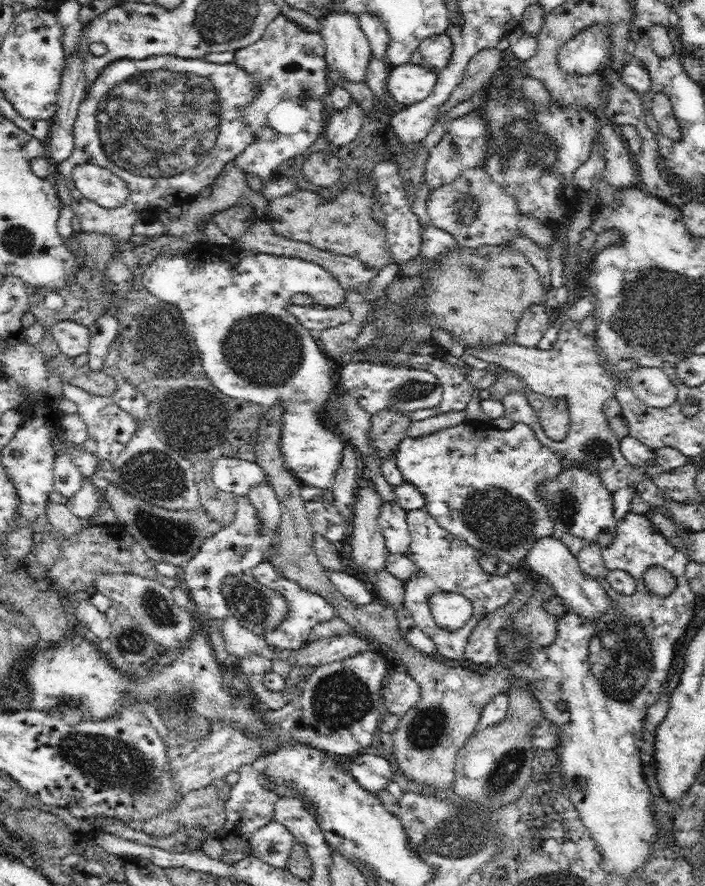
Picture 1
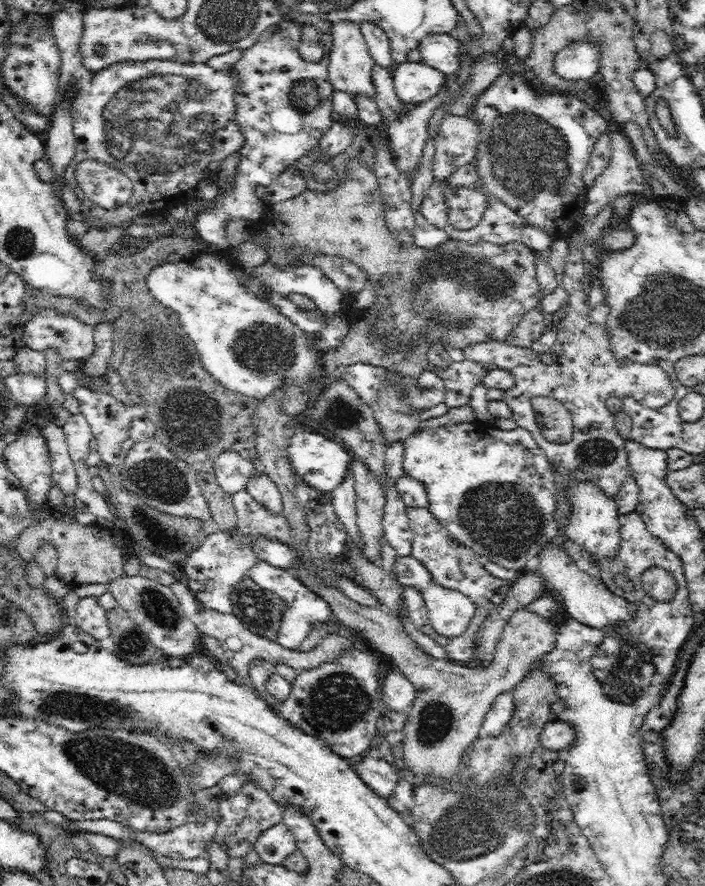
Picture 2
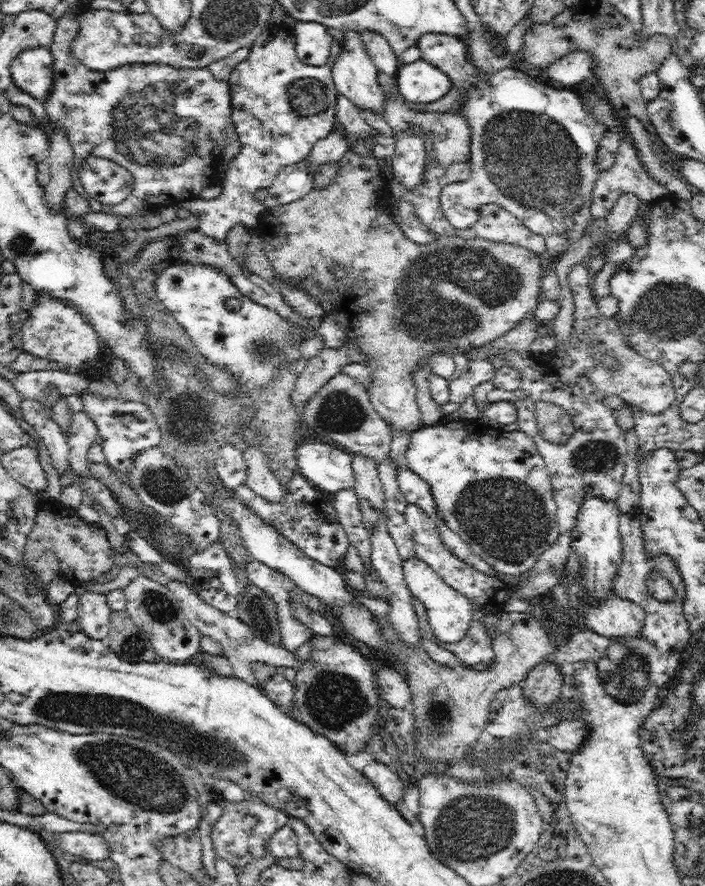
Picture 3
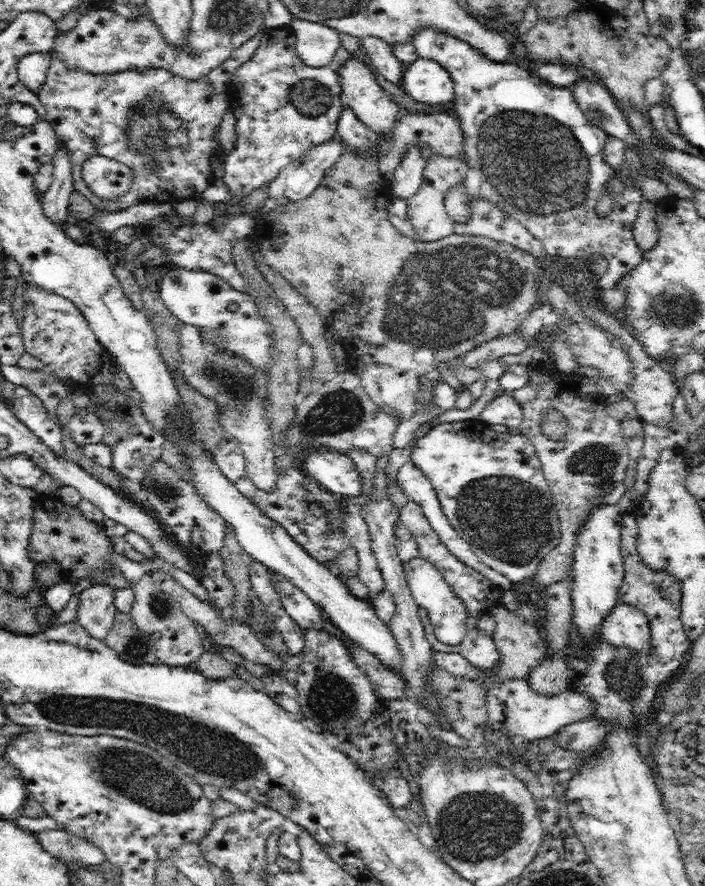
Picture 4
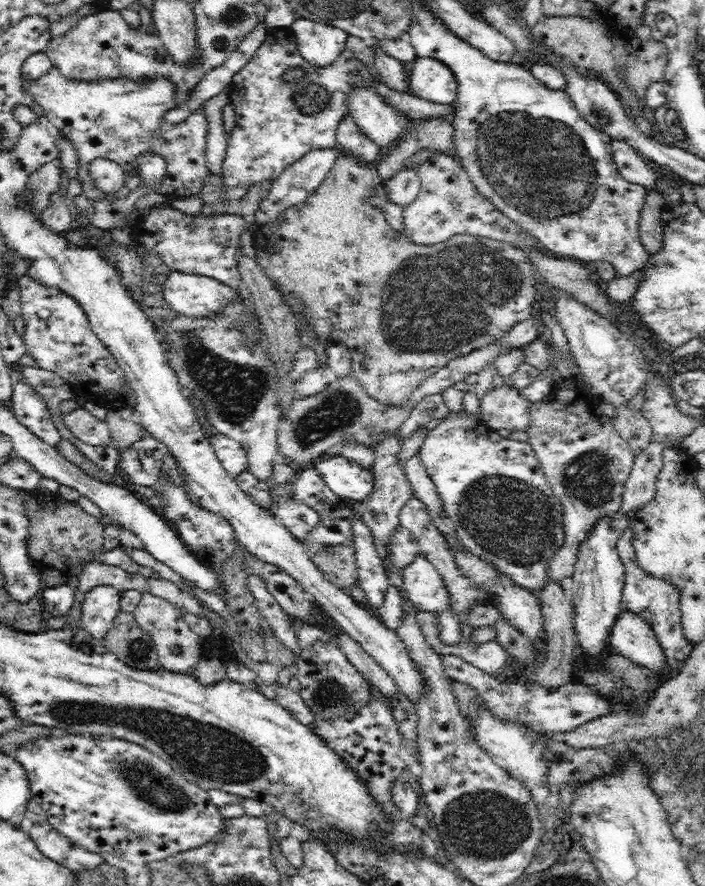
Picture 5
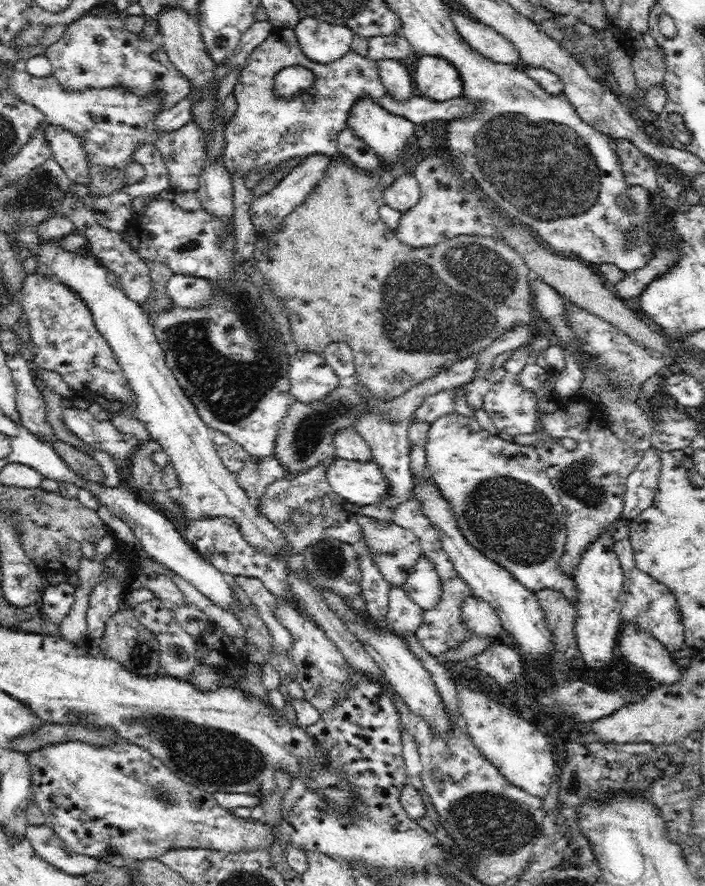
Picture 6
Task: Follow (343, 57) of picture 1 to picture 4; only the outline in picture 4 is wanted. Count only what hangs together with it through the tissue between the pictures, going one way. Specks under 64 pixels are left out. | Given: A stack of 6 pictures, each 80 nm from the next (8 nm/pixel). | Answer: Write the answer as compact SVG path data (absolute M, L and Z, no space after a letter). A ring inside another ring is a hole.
M351 55L340 68L339 82L341 82L342 98L347 105L354 111L359 118L370 130L373 130L379 136L382 134L391 134L394 128L396 118L400 116L402 107L395 103L391 96L380 87L376 81L374 72L372 72L366 63Z

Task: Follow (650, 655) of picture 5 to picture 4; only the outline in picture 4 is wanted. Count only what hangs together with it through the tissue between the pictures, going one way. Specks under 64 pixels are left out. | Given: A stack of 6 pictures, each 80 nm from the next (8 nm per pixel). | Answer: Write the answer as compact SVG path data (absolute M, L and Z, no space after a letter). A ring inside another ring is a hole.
M618 602L600 626L600 636L616 647L625 646L634 654L648 652L650 621L644 612L635 606Z

